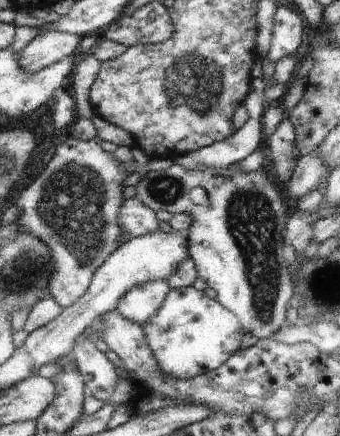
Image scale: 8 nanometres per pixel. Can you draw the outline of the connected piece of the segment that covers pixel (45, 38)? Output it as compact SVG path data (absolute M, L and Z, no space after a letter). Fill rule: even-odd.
M67 32L41 33L21 50L17 55L17 61L24 70L34 74L72 56L77 51L79 43L79 36Z

